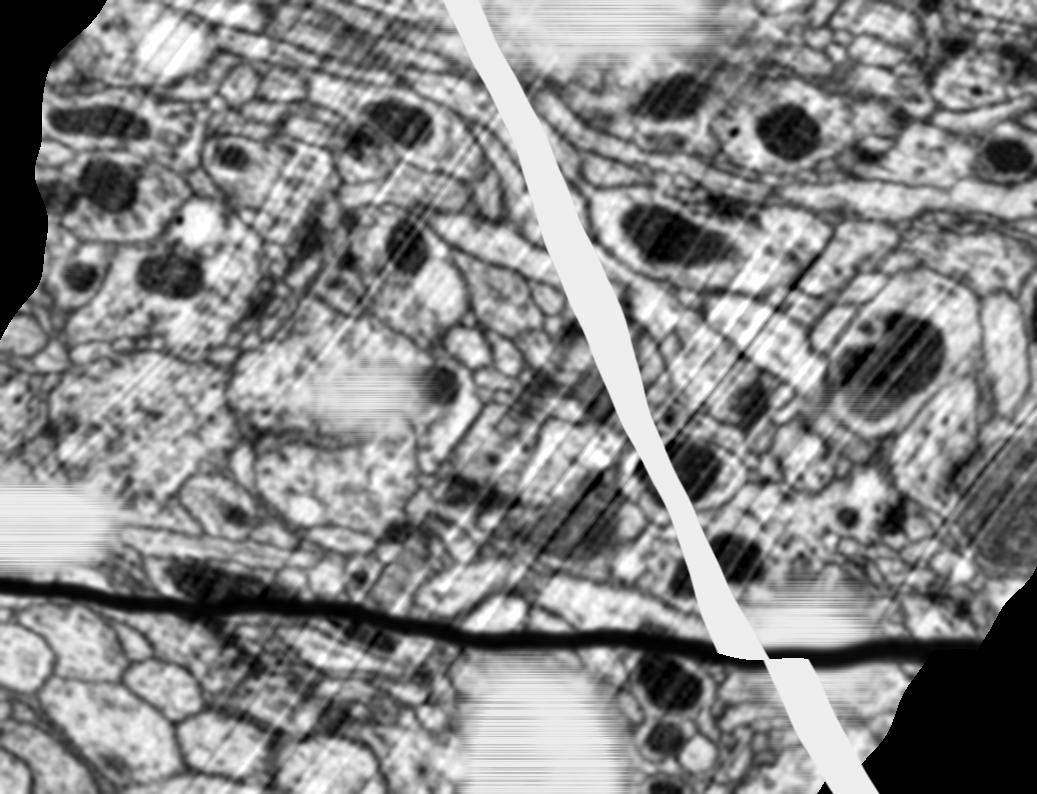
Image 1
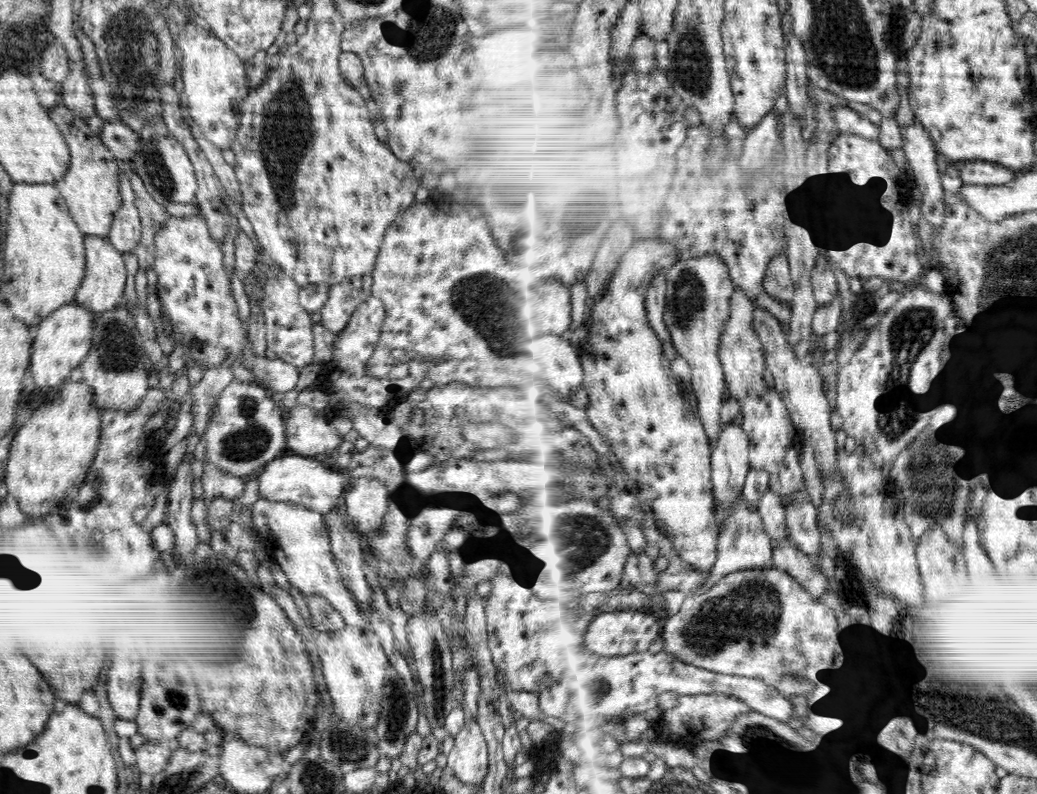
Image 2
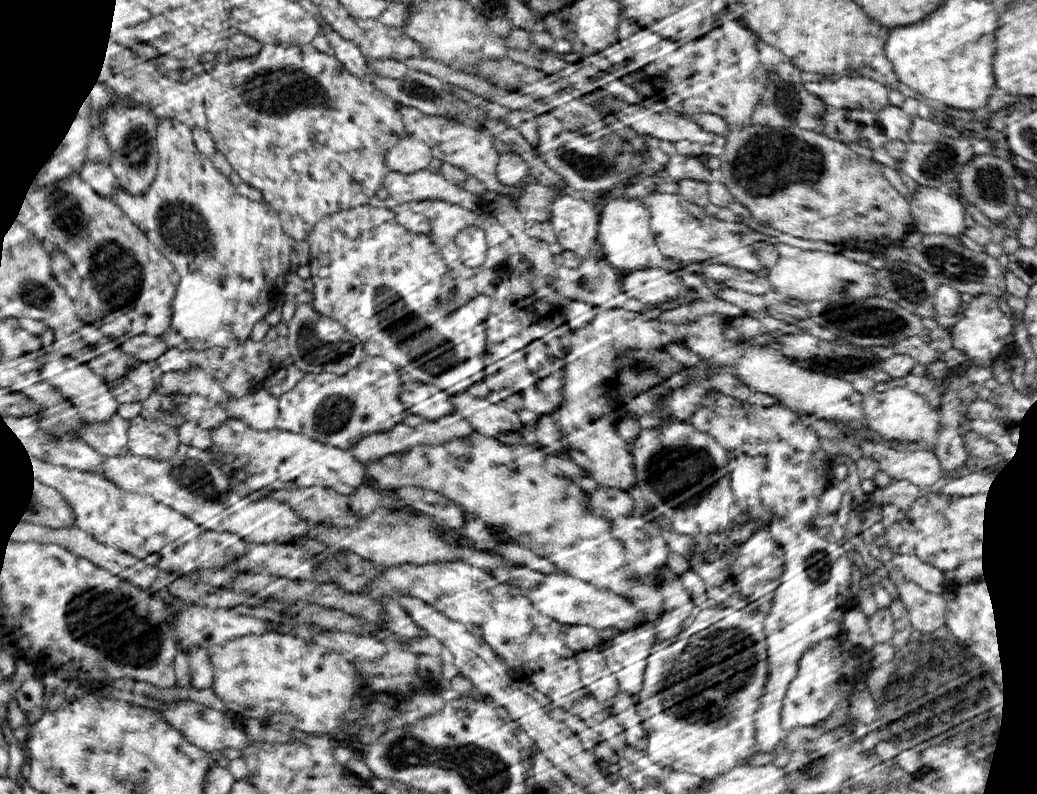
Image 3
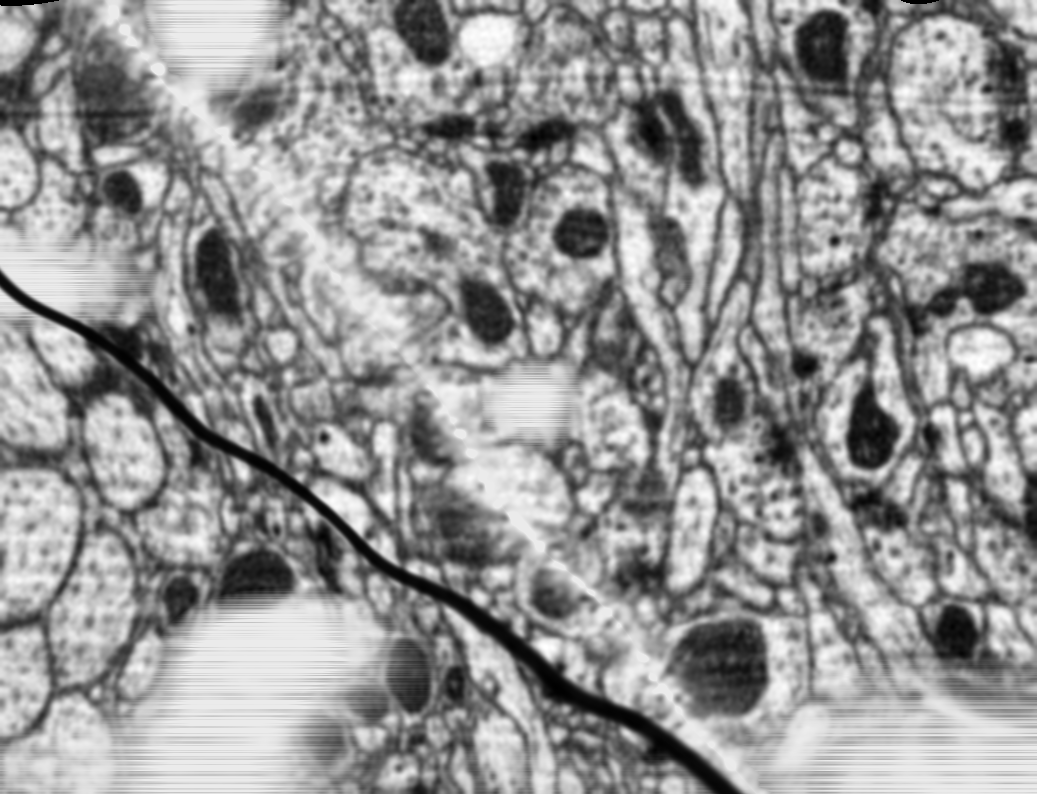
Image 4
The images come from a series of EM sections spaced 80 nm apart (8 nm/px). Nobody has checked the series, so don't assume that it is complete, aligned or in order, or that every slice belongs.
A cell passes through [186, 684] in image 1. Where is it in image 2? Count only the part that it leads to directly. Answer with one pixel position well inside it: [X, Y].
[103, 286]

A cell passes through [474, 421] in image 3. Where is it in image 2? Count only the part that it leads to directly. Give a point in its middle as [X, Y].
[562, 361]

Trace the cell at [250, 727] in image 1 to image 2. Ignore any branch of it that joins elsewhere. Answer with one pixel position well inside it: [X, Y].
[61, 348]

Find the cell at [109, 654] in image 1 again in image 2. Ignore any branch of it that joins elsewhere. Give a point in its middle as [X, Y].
[92, 190]

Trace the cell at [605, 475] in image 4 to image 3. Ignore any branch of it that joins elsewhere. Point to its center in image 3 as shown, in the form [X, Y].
[609, 504]

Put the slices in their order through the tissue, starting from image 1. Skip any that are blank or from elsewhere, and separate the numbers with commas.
1, 4, 3, 2

